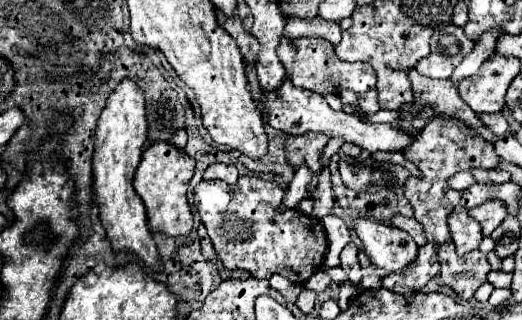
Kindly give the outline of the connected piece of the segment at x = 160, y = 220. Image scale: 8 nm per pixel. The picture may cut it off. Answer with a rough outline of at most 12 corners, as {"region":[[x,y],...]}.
{"region":[[150,144],[134,176],[148,224],[188,236],[194,160]]}

